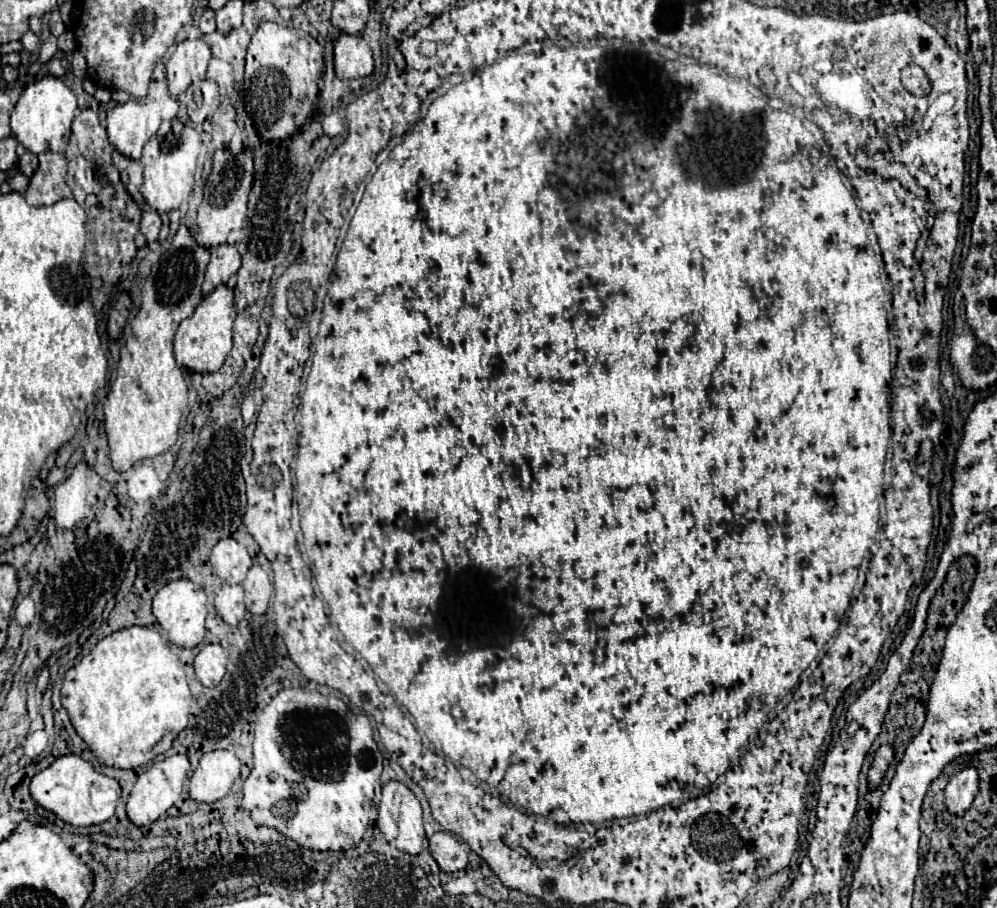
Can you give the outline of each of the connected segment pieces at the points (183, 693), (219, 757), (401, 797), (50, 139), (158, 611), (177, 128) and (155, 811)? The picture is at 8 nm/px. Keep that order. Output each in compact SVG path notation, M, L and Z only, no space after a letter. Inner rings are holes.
M129 627L103 637L79 665L63 675L61 703L79 737L103 765L135 769L165 753L177 733L187 727L191 691L179 657L163 643L161 635L149 627Z
M227 749L205 753L189 781L189 795L197 803L213 803L223 799L239 777L241 761Z
M401 781L383 785L377 827L399 851L409 855L419 855L423 851L425 829L421 803Z
M47 75L27 85L27 89L21 93L11 113L13 137L31 153L41 153L41 151L63 153L69 145L75 109L77 109L77 97L73 95L73 91L61 78Z
M177 579L167 583L159 593L153 597L153 615L157 617L159 625L167 633L169 641L177 647L197 647L205 639L205 619L207 619L207 595L205 591L191 583L189 579Z
M179 119L161 123L157 135L145 145L143 157L141 157L141 163L145 167L141 193L151 209L155 209L157 213L167 213L167 211L179 209L181 203L189 199L195 187L199 149L201 149L201 137L193 127L181 123Z
M173 755L167 757L163 761L153 763L147 771L143 771L131 791L131 797L127 801L127 815L135 825L151 825L155 819L159 819L161 815L167 813L169 807L173 807L173 803L179 799L181 789L183 789L183 781L187 779L187 773L191 769L189 757L187 755Z

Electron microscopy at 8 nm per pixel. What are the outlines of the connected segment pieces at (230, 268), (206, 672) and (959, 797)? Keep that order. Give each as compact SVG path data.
M219 245L211 249L211 261L205 271L203 281L203 297L207 297L215 287L225 285L231 275L241 267L241 255L233 245Z
M219 643L205 645L195 657L195 675L205 687L217 685L225 675L225 665L229 657Z
M967 765L949 779L945 787L945 805L951 813L963 815L979 791L979 777L973 765Z

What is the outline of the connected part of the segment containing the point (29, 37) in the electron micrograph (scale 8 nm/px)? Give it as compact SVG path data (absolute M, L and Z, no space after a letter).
M27 31L27 33L23 35L23 39L21 39L21 45L23 45L23 49L25 49L27 53L33 53L33 51L37 51L37 49L41 47L41 41L39 41L39 37L37 37L33 31Z

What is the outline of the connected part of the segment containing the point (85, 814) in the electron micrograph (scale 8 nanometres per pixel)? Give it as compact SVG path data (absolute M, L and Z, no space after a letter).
M63 755L53 765L37 773L31 781L31 797L45 809L53 811L65 823L75 827L87 827L103 823L115 815L115 807L121 797L121 785L93 769L89 761L79 755Z

